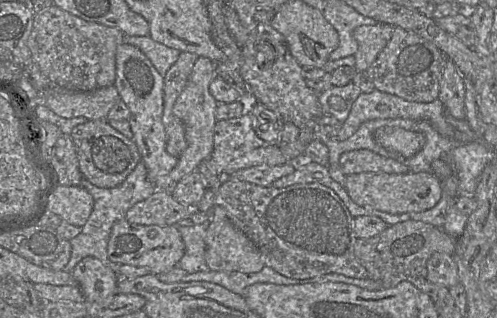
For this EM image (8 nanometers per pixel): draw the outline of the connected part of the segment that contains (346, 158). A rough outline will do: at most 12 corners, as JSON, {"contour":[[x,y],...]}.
{"contour":[[368,149],[340,156],[347,176],[363,172],[406,174],[409,168]]}

